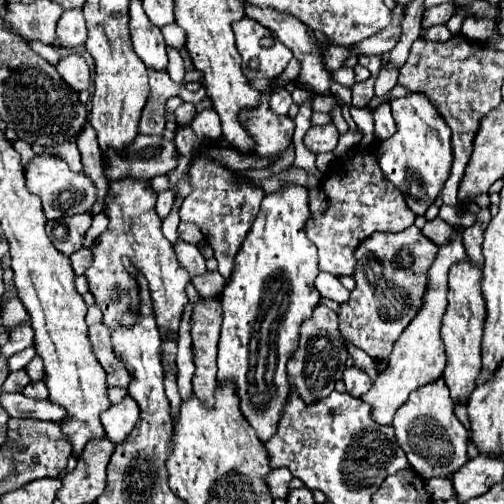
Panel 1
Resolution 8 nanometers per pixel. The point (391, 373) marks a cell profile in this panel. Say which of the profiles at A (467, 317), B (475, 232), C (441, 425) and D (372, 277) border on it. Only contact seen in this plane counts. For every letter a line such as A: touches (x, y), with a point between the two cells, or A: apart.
A: touches (444, 313)
B: touches (463, 243)
C: touches (411, 392)
D: touches (419, 307)

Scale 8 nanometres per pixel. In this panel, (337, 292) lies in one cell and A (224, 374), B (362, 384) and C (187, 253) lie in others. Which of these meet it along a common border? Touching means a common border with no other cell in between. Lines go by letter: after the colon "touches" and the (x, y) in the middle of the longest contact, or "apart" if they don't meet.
A: touches (315, 286)
B: apart
C: apart

